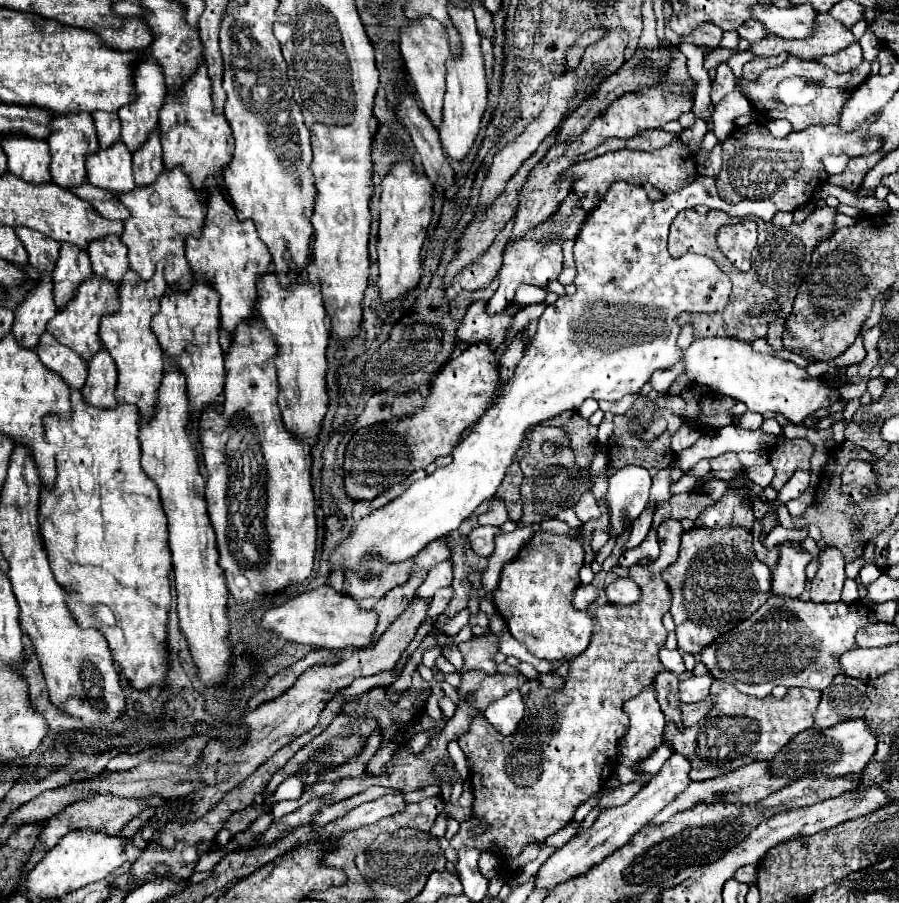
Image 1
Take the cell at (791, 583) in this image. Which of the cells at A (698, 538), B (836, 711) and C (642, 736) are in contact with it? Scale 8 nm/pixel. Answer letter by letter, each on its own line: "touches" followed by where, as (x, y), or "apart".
A: touches (771, 581)
B: apart
C: apart

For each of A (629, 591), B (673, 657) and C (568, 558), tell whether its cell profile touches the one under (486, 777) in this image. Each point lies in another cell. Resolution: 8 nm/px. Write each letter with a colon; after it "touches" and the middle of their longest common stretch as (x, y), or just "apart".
A: touches (632, 603)
B: touches (659, 658)
C: touches (589, 640)

